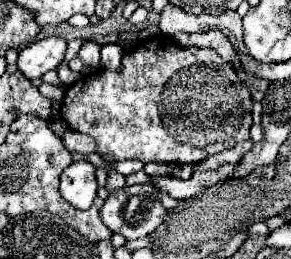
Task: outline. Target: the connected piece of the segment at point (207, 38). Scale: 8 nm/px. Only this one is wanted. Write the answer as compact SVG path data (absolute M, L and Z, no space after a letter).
M211 30L207 34L175 34L173 36L177 44L181 46L197 46L197 48L213 48L223 60L233 62L235 60L235 50L231 46L231 42L227 40L225 34L221 34L219 30Z

